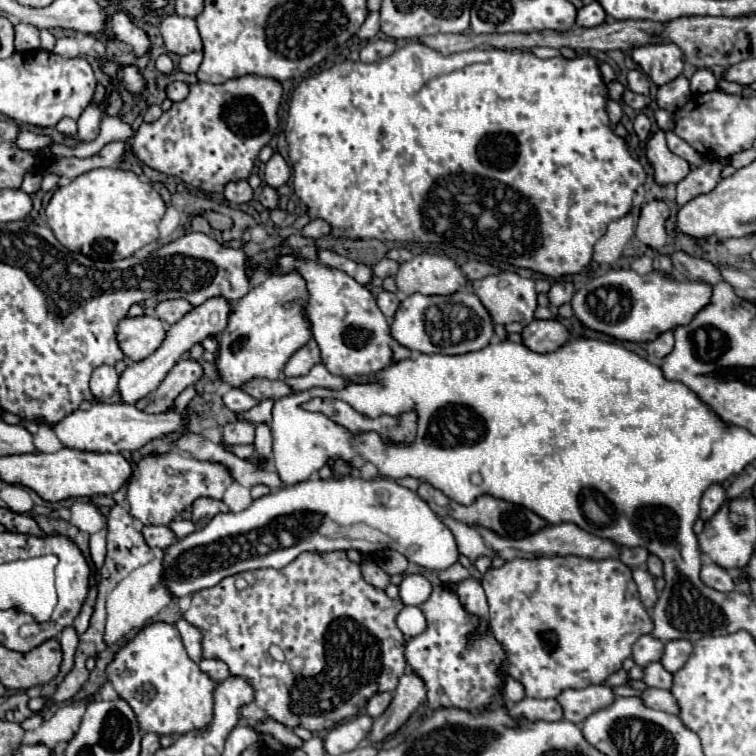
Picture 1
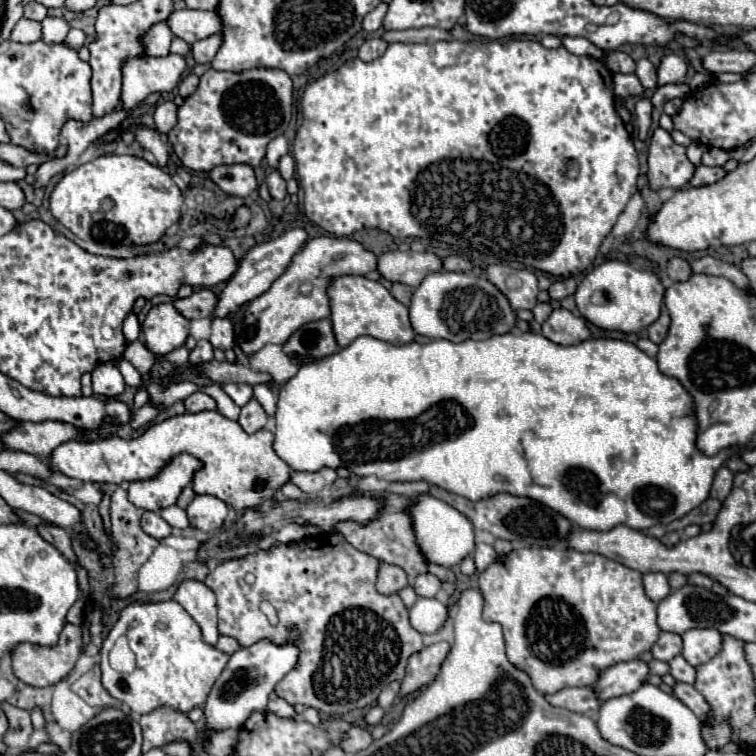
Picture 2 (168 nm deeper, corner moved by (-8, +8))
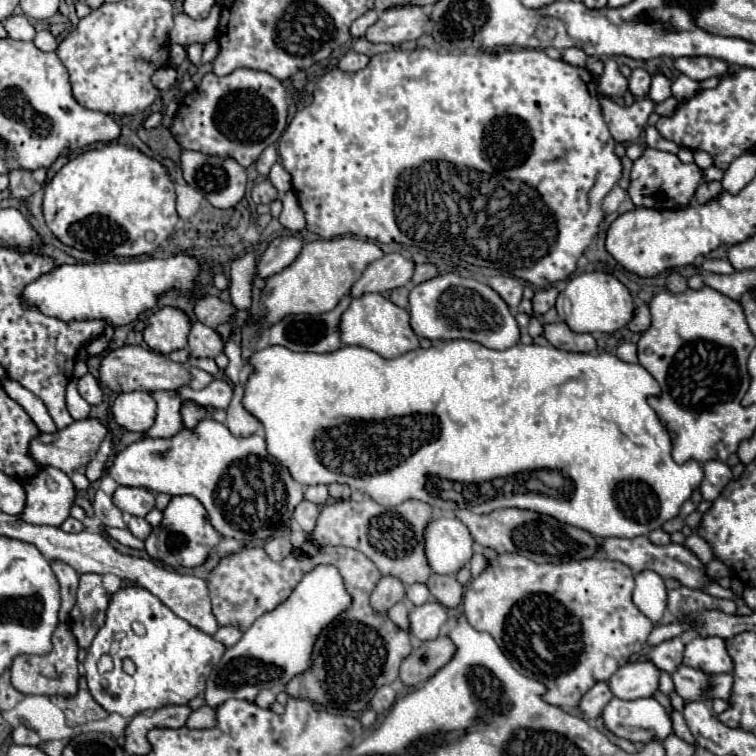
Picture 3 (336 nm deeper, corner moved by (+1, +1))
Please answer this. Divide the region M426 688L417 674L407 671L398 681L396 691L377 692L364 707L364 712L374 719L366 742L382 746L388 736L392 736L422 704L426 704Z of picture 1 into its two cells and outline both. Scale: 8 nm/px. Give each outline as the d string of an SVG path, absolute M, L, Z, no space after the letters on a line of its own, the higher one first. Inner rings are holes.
M407 671L398 681L392 701L379 718L374 719L373 726L368 732L366 742L369 745L382 746L388 736L392 736L422 704L426 704L426 688L417 674Z
M377 692L377 694L374 694L369 702L366 703L363 711L368 713L373 719L379 718L381 714L386 711L386 708L388 708L392 697L393 693L391 692Z

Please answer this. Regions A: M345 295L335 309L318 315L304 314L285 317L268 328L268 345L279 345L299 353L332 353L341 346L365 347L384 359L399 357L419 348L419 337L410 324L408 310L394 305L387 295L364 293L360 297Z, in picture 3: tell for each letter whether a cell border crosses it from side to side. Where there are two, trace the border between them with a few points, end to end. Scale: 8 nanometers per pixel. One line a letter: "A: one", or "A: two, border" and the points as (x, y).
A: two, border (351, 300), (340, 314), (338, 322), (339, 340), (342, 345)

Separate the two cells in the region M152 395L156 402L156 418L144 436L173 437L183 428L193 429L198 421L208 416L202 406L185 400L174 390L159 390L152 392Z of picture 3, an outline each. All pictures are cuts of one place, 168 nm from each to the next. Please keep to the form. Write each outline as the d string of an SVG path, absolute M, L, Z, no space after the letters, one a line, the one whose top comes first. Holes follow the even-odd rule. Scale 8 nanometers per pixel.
M159 390L152 392L152 395L156 402L156 418L154 425L144 432L144 436L173 437L184 428L181 411L186 400L174 390Z
M188 400L183 404L181 414L183 416L184 428L189 429L193 429L193 426L197 425L198 421L201 421L205 416L208 416L207 412L202 409L202 406Z

